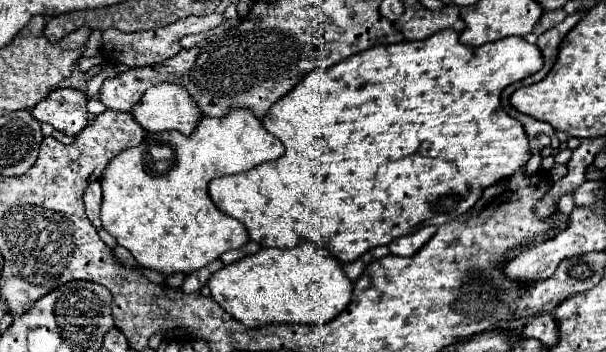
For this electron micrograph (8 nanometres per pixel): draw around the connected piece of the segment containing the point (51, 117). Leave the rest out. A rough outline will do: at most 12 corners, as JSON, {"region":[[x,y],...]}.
{"region":[[53,89],[33,117],[77,135],[87,123],[79,89]]}

